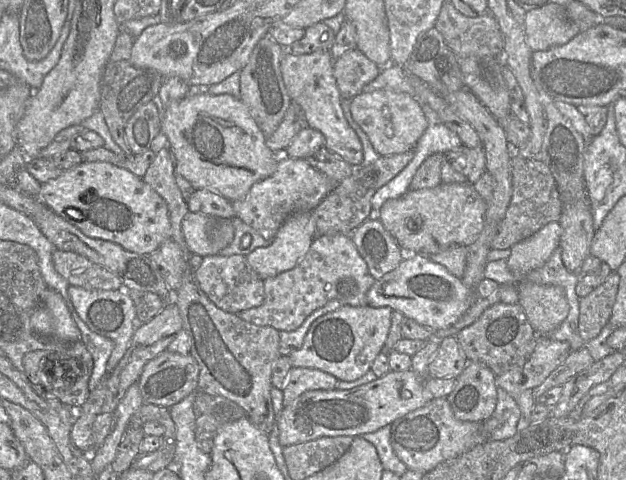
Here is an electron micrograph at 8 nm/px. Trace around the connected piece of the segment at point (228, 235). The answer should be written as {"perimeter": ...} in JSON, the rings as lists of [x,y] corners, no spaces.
{"perimeter":[[[189,212],[182,222],[188,256],[218,255],[234,238],[233,219]]]}

